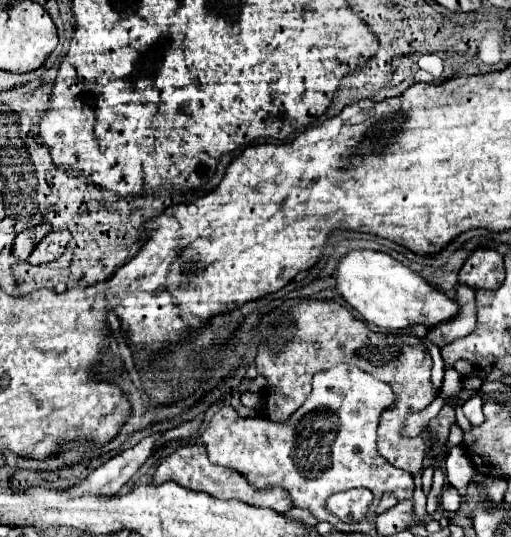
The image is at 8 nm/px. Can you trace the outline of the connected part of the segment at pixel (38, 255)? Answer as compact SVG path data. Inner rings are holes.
M66 228L64 230L52 230L52 232L48 232L42 238L42 242L36 244L36 248L30 254L28 262L30 264L46 264L46 262L56 260L64 252L68 240L72 240L72 234Z

